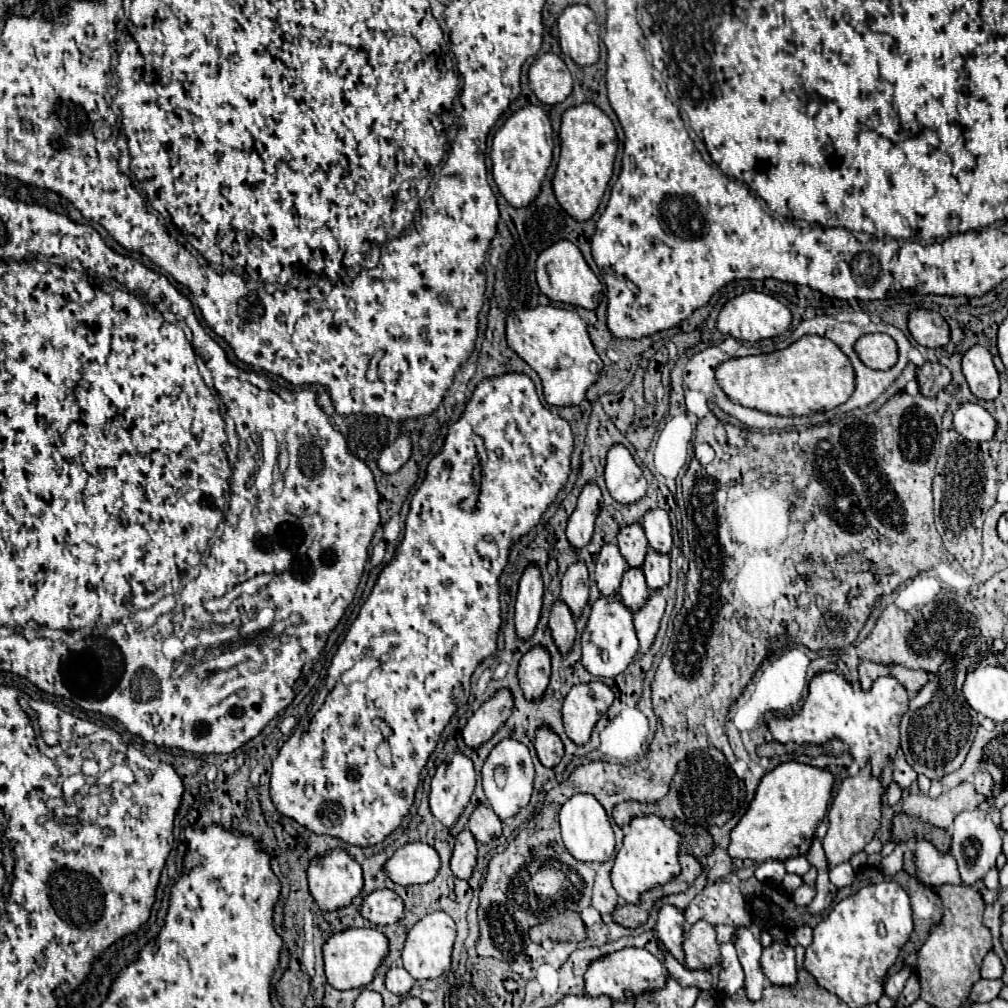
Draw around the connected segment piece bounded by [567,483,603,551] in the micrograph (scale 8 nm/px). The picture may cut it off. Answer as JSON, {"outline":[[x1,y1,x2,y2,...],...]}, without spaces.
{"outline":[[589,483,583,487,577,509,569,517,567,525,567,541,575,551,581,551,593,537,593,523,599,515,599,505,603,503,601,491,597,485]]}

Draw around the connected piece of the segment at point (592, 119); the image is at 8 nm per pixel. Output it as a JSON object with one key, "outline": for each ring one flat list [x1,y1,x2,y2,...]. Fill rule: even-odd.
{"outline":[[593,103,571,107,561,121,561,159,553,177,553,191,561,207,577,221,587,221,597,211,613,175,617,155,617,133,613,121]]}

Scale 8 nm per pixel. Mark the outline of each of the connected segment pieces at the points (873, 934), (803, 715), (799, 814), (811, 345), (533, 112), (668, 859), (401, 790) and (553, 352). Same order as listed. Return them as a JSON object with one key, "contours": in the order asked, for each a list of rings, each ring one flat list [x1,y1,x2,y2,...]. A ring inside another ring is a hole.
{"contours":[[[883,881,877,885,867,885,855,895,843,899,833,907,833,911,813,929,813,943,805,953,805,969,817,977,817,983,829,993,835,993,849,1007,861,1007,867,1003,877,1003,883,995,883,977,895,965,901,947,909,941,913,931,911,905,907,893,895,881]],[[819,673,809,683,809,695,801,707,801,711,793,717,773,717,769,723,771,735,779,743,797,743,797,745,825,745,831,739,841,739,845,745,849,745,849,751,859,767,871,765,871,775,881,777,881,771,887,767,889,759,895,759,895,753,899,749,899,723,909,707,909,695,905,689,893,679,893,677,879,677,873,683,871,691,863,691,859,687,853,687,837,673]],[[797,761,783,763,769,771,757,787,753,805,749,805,743,819,731,831,729,855,735,859,751,859,755,863,765,863,769,859,785,861,787,857,805,855,817,825,827,815,833,781,835,777,829,771]],[[805,335,787,349,727,359,715,369,717,385,737,405,771,415,813,415,843,405,855,391,855,369,849,357,829,339]],[[527,105,513,113,505,125,495,133,493,147,491,147,491,161,493,161,493,179,513,207,527,207,535,201,541,193,541,185,545,173,553,159,553,131,549,117,541,107]],[[655,815,635,817,625,829,623,847,619,849,611,871,611,881,619,897,627,903,639,903,645,891,669,883,675,875,681,873,679,851,681,851,681,837,679,833,675,833,669,821,665,823]],[[505,373,505,375,499,375,499,377,493,377,493,379,485,379,483,383,477,385,477,389,473,391,473,397,471,401,467,403,465,407,465,413,461,415,461,419,449,427,449,435,445,439,445,445,441,449,441,453,429,463,427,467,427,477,423,481,423,485,419,487,419,491,413,495,411,499,411,509,409,509,409,515,407,515,407,521,405,521,405,537,401,541,401,545,397,547,397,553,395,557,391,559,389,565,383,567,371,595,367,597,365,605,361,607,357,619,353,621,345,641,339,645,335,657,333,657,333,663,329,667,329,675,337,681,335,689,329,693,325,705,317,711,317,715,309,721,307,727,301,727,297,729,285,743,283,747,279,749,279,755,273,759,273,771,271,771,271,799,273,803,277,805,277,809,295,819,299,825,307,827,309,831,317,833,317,835,329,835,329,837,335,837,335,839,341,839,343,843,349,843,349,845,357,845,357,847,371,847,371,845,379,845,387,835,391,835,399,825,401,821,405,819,405,815,409,813,411,805,413,805,413,799,415,799,415,791,417,791,417,785,419,785,419,777,421,777,421,769,425,767,429,755,435,751,437,747,437,741,441,739,441,733,443,729,447,727,449,719,453,717,453,713,465,705,465,699,469,695,469,679,473,675,473,671,477,669,477,665,487,659,489,655,495,653,497,649,497,633,499,633,499,627,501,627,501,617,499,617,499,577,507,565,507,559,509,559,509,551,513,547,513,543,517,543,521,537,525,537,543,517,545,509,557,499,561,487,565,487,567,479,569,479,569,471,571,471,571,453,573,453,573,433,571,433,571,427,567,421,563,421,559,415,553,415,547,407,541,405,539,397,537,397,537,391,535,391,535,385,533,381,527,377,527,375,519,375,519,373],[477,433,483,437,485,441,485,449,487,449,487,455,489,455,489,461,487,465,483,467,483,479,481,479,481,493,479,493,479,499,477,499,477,505,475,505,475,513,467,513,461,509,461,503,473,493,473,487,475,487,475,481,473,481,473,467,477,465,479,457,477,457,477,451,475,451,475,445,471,441,471,435],[479,539,485,539,485,541,493,541,497,543,499,547,499,557,493,559,493,561,487,561,487,559,481,559,479,553,477,553,477,543],[361,659,375,659,377,661,377,667,369,673,367,681,357,681,357,683,351,683,351,685,343,685,341,681,341,675,351,669,357,661],[455,687,463,687,463,693,465,693,465,699,453,699,453,689]],[[539,305,537,309,525,309,521,313,509,315,507,343,525,363,537,371,543,381,545,401,555,407,579,405,603,369,603,361,589,339,587,323,573,309]]]}

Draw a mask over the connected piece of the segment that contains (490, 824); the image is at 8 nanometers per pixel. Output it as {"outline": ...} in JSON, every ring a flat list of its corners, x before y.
{"outline":[[477,805,469,817,469,831,473,833,475,841,483,845,501,835,501,825,503,823,499,821,499,817,487,805]]}

